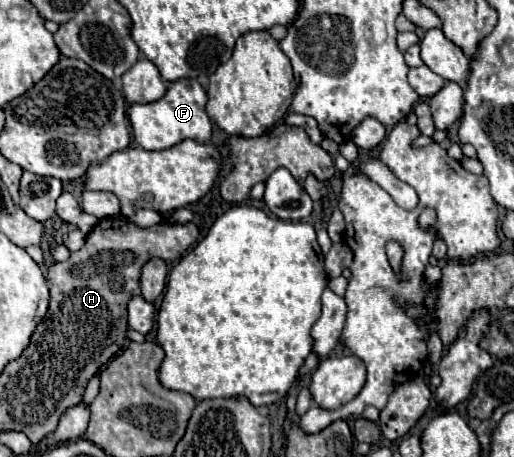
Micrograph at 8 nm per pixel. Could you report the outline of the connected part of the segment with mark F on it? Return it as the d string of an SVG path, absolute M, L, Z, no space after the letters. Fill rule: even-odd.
M178 79L170 85L170 89L166 91L166 95L162 99L148 103L148 105L140 105L140 103L130 105L128 119L130 119L136 143L148 151L160 151L160 149L168 149L184 139L194 139L198 143L210 141L212 123L204 109L206 101L208 101L206 91L200 87L200 83L196 79Z

